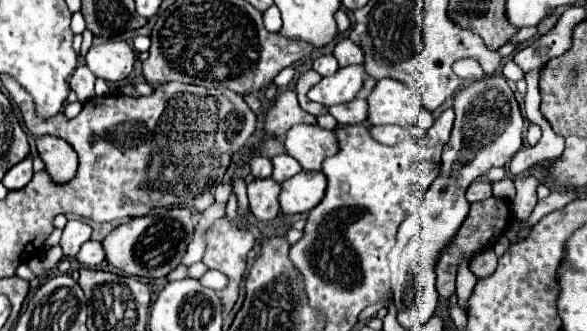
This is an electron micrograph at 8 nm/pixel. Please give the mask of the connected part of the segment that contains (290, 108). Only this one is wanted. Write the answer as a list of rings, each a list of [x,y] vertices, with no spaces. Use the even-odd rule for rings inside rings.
[[[287,89],[285,93],[281,93],[275,103],[267,109],[265,113],[265,123],[263,123],[263,131],[265,131],[265,139],[273,137],[273,139],[283,139],[285,133],[293,127],[293,125],[315,125],[315,117],[305,113],[299,103],[297,103],[297,93],[295,89]]]

